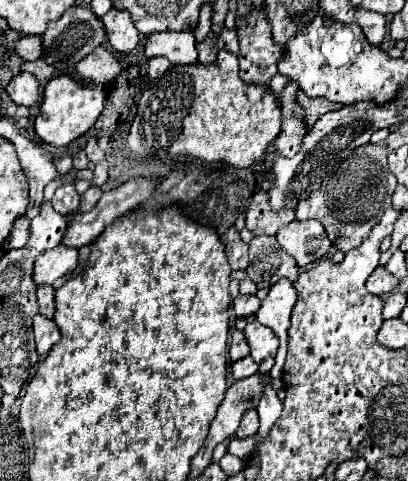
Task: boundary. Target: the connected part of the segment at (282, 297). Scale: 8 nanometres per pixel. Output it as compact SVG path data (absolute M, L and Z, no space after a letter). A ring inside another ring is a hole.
M280 279L276 285L272 285L270 293L264 297L256 319L270 327L276 337L280 339L280 349L276 355L276 363L272 367L272 377L274 379L282 379L282 365L284 365L284 357L286 357L286 347L288 347L288 325L290 325L290 313L292 307L296 303L296 289L292 287L292 281L284 281Z

